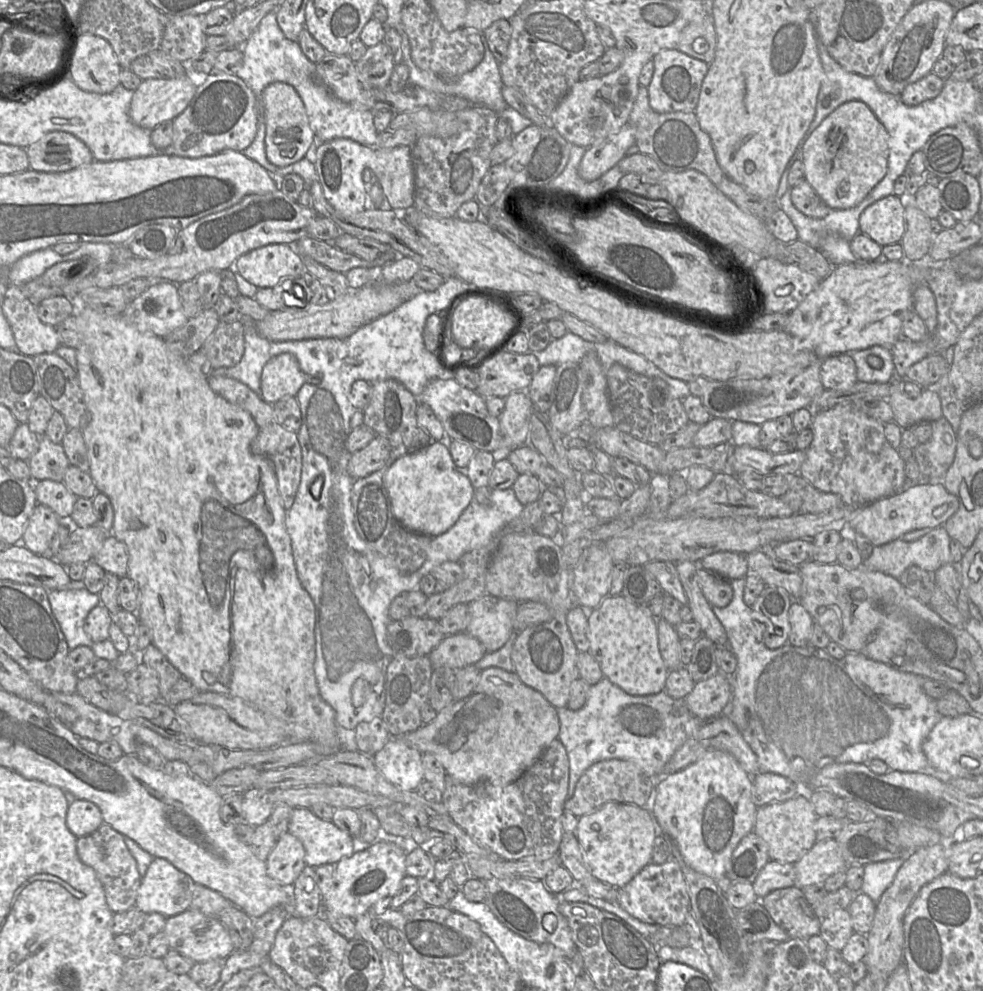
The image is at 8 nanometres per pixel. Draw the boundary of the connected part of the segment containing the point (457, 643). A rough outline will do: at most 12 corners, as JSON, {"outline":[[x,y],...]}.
{"outline":[[467,632],[446,635],[428,655],[433,668],[458,670],[487,653]]}

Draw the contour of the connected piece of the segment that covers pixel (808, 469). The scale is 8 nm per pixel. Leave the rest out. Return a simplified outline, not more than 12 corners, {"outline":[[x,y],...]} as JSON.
{"outline":[[851,403],[814,413],[798,472],[848,506],[906,487],[885,424]]}

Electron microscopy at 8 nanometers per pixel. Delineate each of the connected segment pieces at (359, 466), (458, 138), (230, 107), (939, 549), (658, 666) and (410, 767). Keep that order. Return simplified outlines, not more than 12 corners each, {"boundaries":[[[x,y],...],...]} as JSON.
{"boundaries":[[[376,435],[350,456],[347,473],[354,480],[386,464],[389,441]],[[458,110],[465,128],[411,146],[413,209],[454,217],[492,166],[498,113]],[[235,74],[202,76],[161,153],[241,152],[258,120],[252,89]],[[944,526],[874,546],[862,567],[896,579],[910,566],[952,563]],[[621,595],[587,611],[589,651],[633,696],[664,691],[657,618]],[[401,737],[373,755],[389,783],[415,791],[424,781],[422,755]]]}

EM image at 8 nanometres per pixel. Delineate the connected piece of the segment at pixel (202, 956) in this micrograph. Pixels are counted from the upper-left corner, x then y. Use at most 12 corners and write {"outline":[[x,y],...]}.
{"outline":[[191,909],[167,918],[170,949],[194,963],[235,951],[216,917]]}

